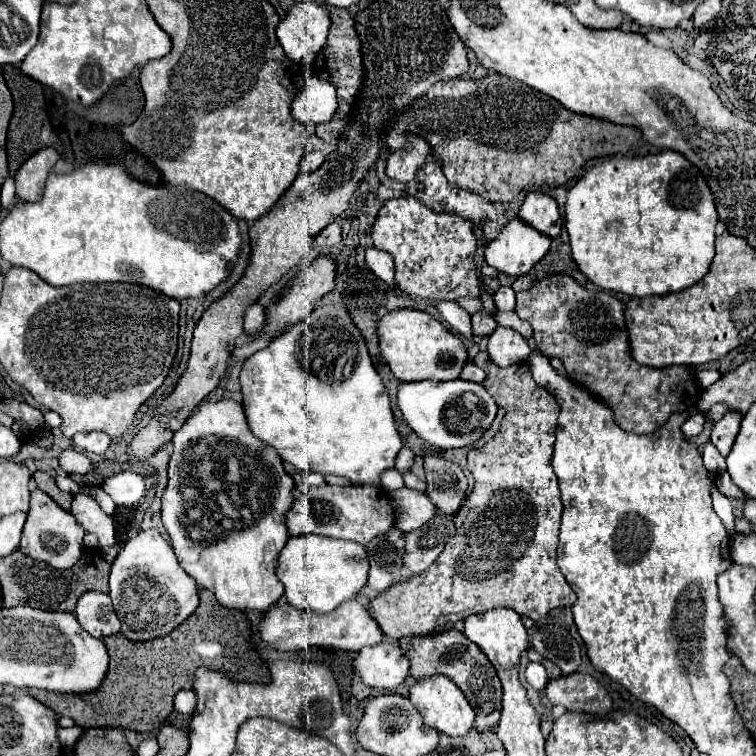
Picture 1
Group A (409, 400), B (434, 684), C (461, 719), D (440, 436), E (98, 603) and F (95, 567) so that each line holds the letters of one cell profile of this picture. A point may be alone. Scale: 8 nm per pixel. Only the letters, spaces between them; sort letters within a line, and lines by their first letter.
A D
B C
E
F

